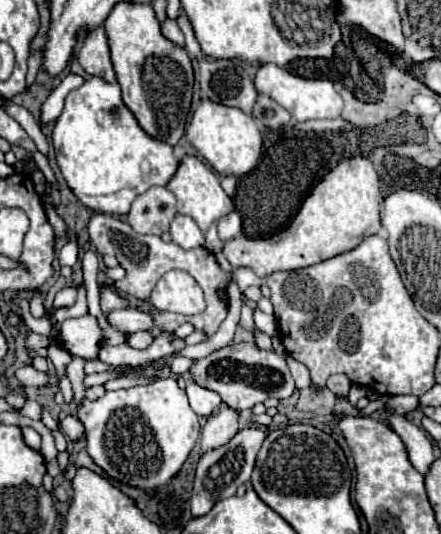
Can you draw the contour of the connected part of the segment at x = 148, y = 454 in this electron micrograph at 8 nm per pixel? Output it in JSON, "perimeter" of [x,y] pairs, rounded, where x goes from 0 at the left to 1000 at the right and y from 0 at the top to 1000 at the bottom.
{"perimeter":[[[363,706],[336,721],[245,732],[218,751],[186,747],[177,785],[195,803],[200,852],[263,901],[322,916],[376,908],[413,878],[454,818],[449,777],[435,770],[422,732],[404,725],[399,706]]]}

